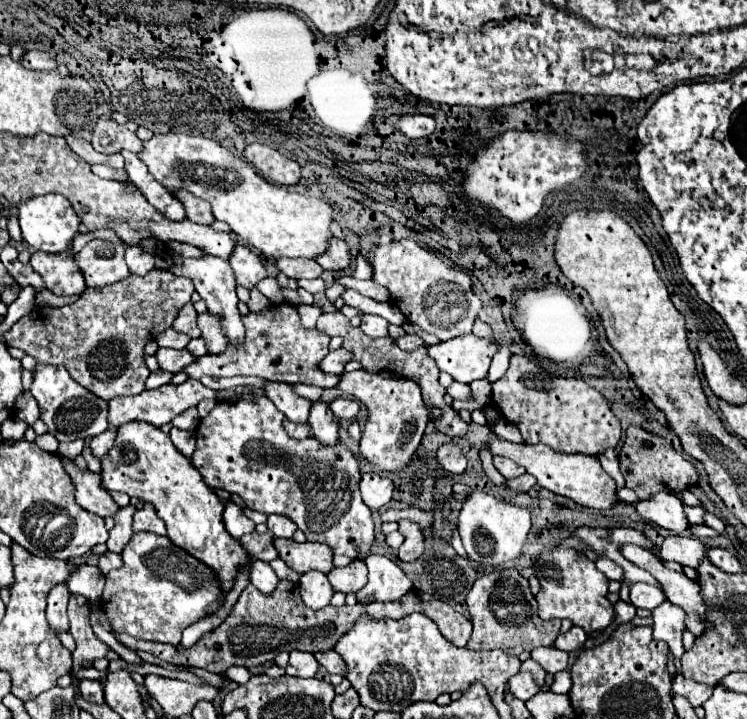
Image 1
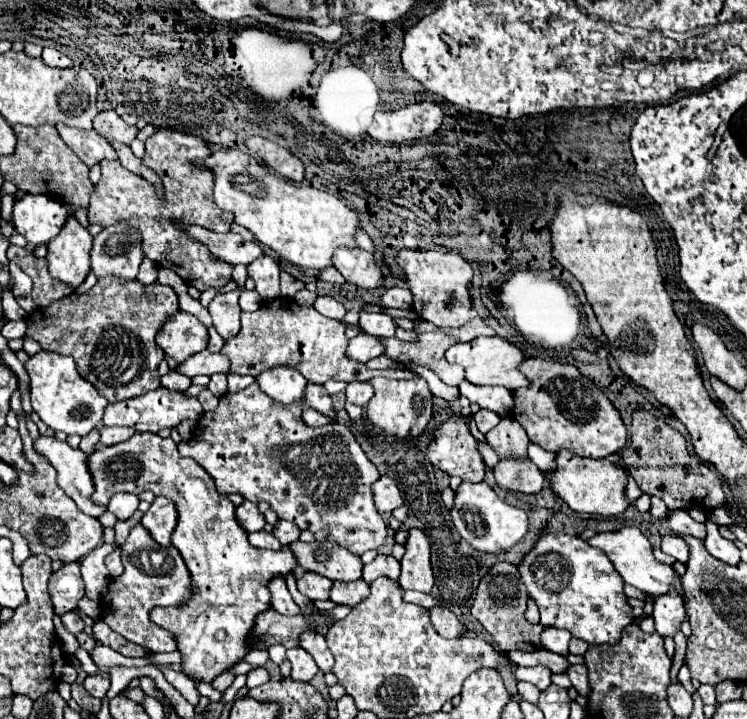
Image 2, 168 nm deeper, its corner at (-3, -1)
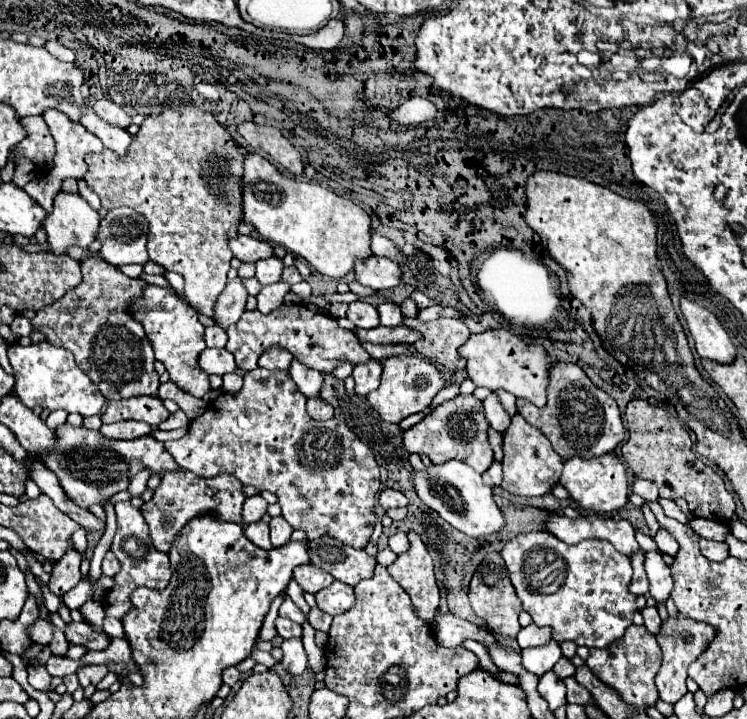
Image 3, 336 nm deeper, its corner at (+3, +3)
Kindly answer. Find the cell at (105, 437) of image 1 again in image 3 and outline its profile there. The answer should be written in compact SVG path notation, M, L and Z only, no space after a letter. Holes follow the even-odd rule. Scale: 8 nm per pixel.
M119 421L113 425L101 425L101 433L109 439L139 439L151 435L151 425L141 421Z

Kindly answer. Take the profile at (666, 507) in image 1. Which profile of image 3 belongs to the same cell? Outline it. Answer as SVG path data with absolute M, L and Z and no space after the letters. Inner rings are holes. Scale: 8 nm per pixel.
M693 517L689 525L691 525L691 529L693 529L699 537L713 539L713 541L725 541L727 535L731 533L731 527L729 527L729 525L721 525L721 523L717 523L717 521L699 519L699 517Z

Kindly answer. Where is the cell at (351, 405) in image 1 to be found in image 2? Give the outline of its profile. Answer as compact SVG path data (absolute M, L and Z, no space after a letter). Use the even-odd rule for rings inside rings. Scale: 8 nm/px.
M355 381L355 383L349 383L347 385L347 391L345 393L347 393L347 401L363 407L373 397L373 387L369 383L357 383Z

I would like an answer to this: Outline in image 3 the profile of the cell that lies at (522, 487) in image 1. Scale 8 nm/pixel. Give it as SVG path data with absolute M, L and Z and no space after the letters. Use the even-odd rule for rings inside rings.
M521 415L513 417L513 423L503 433L503 483L501 487L513 495L523 497L539 497L551 493L551 489L559 483L563 459L553 451L549 439L529 425Z

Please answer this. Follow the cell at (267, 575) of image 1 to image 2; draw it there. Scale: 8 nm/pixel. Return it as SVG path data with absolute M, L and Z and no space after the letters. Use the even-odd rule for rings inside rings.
M283 577L271 579L269 591L271 591L271 607L273 609L277 609L283 615L297 615L299 613L299 605L293 601Z

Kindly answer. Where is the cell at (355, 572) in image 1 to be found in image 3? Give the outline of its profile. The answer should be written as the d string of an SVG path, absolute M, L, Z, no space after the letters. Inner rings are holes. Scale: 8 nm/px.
M333 581L333 585L315 593L315 601L321 611L325 611L329 615L341 615L341 613L349 611L355 603L353 587L339 583L339 581Z

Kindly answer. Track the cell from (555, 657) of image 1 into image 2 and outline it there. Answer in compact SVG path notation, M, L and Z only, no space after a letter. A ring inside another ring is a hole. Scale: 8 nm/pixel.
M569 665L565 673L567 673L567 677L571 679L571 683L573 683L573 687L577 689L577 693L585 697L585 695L589 693L589 681L587 681L587 667L583 667L583 665Z

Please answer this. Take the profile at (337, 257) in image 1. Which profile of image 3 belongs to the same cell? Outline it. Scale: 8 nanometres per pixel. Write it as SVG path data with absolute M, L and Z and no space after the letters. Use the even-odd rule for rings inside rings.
M369 257L365 261L357 261L355 279L361 285L371 289L391 289L401 283L401 267L385 257Z

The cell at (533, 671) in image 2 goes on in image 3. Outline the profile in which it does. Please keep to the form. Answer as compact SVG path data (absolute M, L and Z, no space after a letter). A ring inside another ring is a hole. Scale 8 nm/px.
M549 641L539 647L523 649L521 655L523 655L523 667L529 673L535 673L541 677L545 671L553 669L553 665L561 659L561 647L559 647L559 643Z

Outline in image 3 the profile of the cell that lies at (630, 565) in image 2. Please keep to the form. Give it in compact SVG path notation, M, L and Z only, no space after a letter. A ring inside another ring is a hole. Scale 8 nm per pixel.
M551 513L543 529L569 545L583 539L605 539L625 555L631 555L633 549L639 549L635 541L635 529L625 519L605 519L601 515L581 515L577 519L569 519L565 515Z

